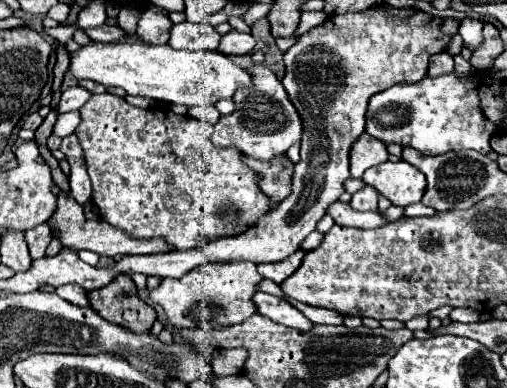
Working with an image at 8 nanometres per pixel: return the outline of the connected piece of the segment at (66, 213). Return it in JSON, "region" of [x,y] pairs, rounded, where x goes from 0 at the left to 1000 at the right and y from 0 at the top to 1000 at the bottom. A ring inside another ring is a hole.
{"region":[[[122,503],[122,534],[110,539],[110,549],[99,559],[95,580],[99,580],[103,606],[114,611],[118,631],[126,631],[130,642],[150,642],[150,647],[178,642],[178,647],[189,647],[193,657],[205,657],[205,662],[225,662],[233,652],[241,652],[241,657],[288,657],[288,652],[339,647],[339,637],[331,637],[316,616],[304,616],[304,621],[268,621],[268,616],[252,611],[245,595],[237,595],[229,585],[217,585],[201,564],[174,570],[166,559],[166,549],[162,549],[162,534],[142,508],[134,508],[134,503]]]}

